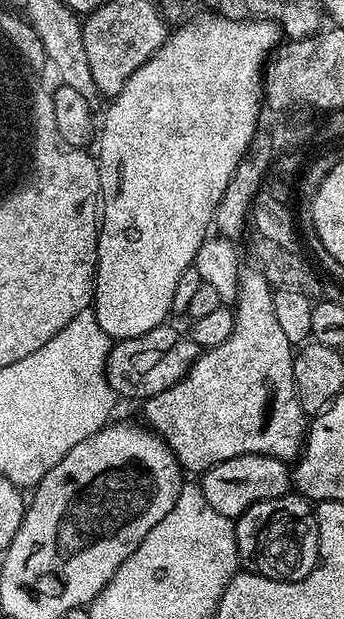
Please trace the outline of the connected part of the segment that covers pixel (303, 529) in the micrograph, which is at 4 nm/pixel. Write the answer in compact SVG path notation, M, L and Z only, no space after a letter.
M275 497L271 501L259 501L251 505L235 520L237 558L244 570L252 571L268 579L301 579L317 568L319 559L319 525L314 504L304 497L294 498L293 508L285 519L293 527L280 527L281 515L277 507L285 506L286 497Z

